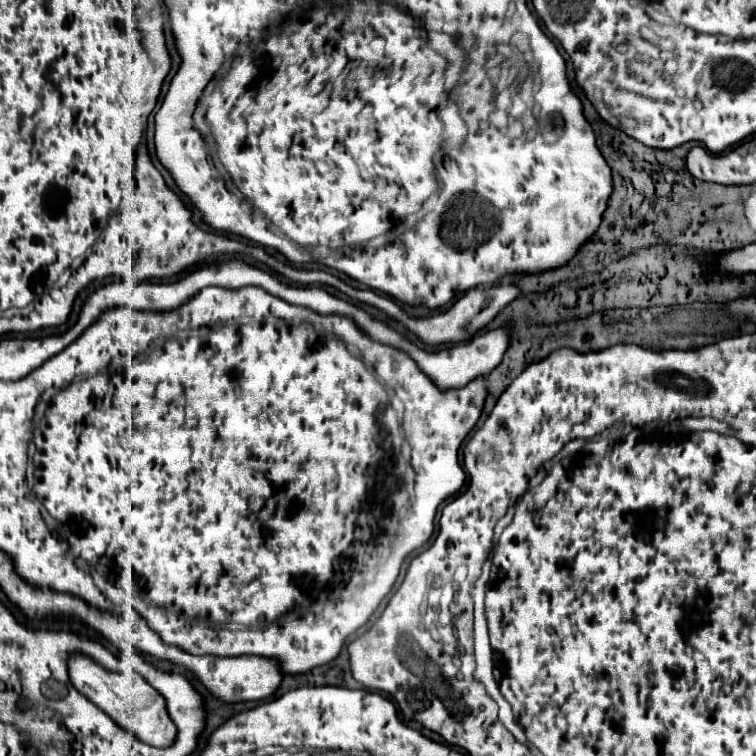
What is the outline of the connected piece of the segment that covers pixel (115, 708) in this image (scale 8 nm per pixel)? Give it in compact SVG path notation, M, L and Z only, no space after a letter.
M73 656L69 660L69 676L73 686L79 692L83 692L83 696L87 696L93 704L97 704L103 712L107 712L117 724L131 730L141 742L157 748L165 748L173 744L177 728L165 710L165 700L137 672L115 674L101 668L87 656Z

